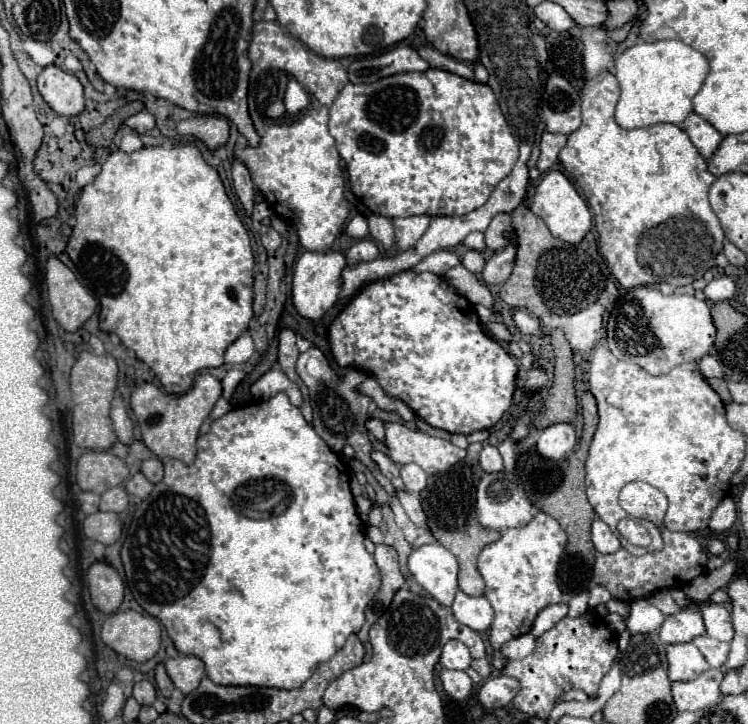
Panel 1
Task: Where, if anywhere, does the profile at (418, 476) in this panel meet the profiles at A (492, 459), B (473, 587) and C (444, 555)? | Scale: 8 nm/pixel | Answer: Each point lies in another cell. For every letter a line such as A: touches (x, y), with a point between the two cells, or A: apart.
A: apart
B: touches (425, 485)
C: apart

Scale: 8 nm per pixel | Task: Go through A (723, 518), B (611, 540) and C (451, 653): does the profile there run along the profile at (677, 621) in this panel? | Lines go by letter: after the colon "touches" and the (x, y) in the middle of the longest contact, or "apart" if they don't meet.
A: apart
B: apart
C: apart

